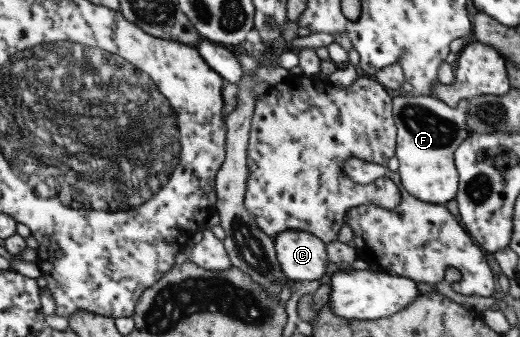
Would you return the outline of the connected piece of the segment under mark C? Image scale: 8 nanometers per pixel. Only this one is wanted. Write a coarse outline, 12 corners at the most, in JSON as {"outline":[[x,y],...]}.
{"outline":[[312,233],[273,237],[283,277],[295,283],[325,275],[325,244]]}

